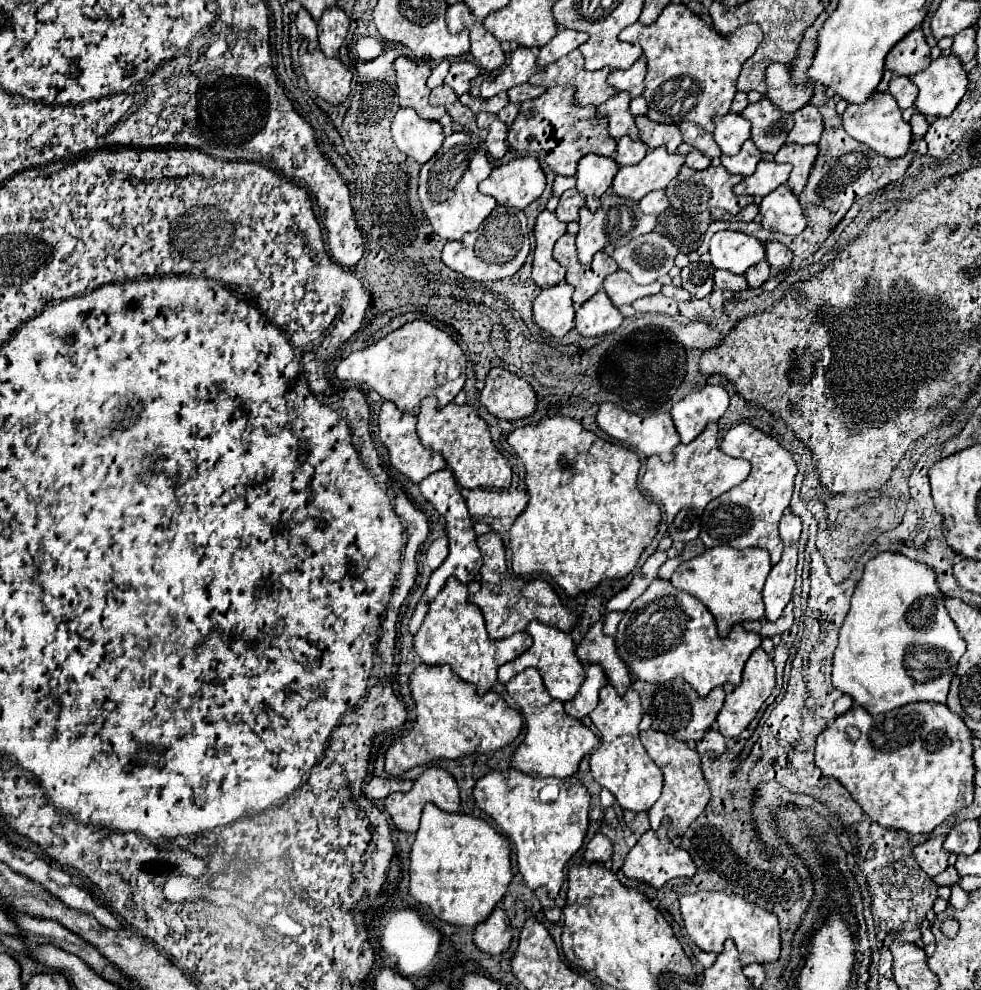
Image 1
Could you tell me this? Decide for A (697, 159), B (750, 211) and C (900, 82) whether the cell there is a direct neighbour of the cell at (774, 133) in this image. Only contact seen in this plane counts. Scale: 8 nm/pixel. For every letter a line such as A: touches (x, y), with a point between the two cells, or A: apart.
A: apart
B: apart
C: apart

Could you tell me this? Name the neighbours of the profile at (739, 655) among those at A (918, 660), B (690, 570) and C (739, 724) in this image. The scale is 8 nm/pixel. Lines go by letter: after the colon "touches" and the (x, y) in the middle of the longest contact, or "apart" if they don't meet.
A: apart
B: touches (705, 607)
C: touches (742, 671)

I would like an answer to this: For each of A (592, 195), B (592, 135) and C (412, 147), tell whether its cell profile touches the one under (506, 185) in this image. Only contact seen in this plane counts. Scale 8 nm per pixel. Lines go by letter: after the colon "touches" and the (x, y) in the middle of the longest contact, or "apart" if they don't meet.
A: apart
B: touches (529, 155)
C: apart

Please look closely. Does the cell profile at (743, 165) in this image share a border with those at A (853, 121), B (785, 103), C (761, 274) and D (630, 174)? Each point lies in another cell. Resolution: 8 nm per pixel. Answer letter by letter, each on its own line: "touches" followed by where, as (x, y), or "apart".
A: apart
B: apart
C: apart
D: apart

